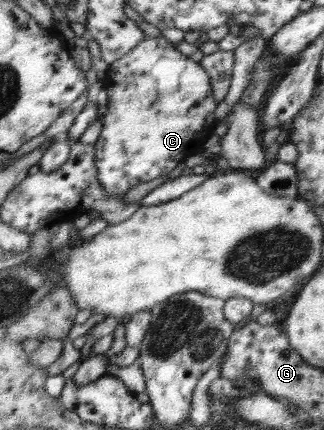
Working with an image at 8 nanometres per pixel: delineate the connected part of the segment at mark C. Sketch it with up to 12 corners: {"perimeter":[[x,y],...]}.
{"perimeter":[[163,36],[108,65],[107,194],[175,174],[213,135],[199,63]]}

